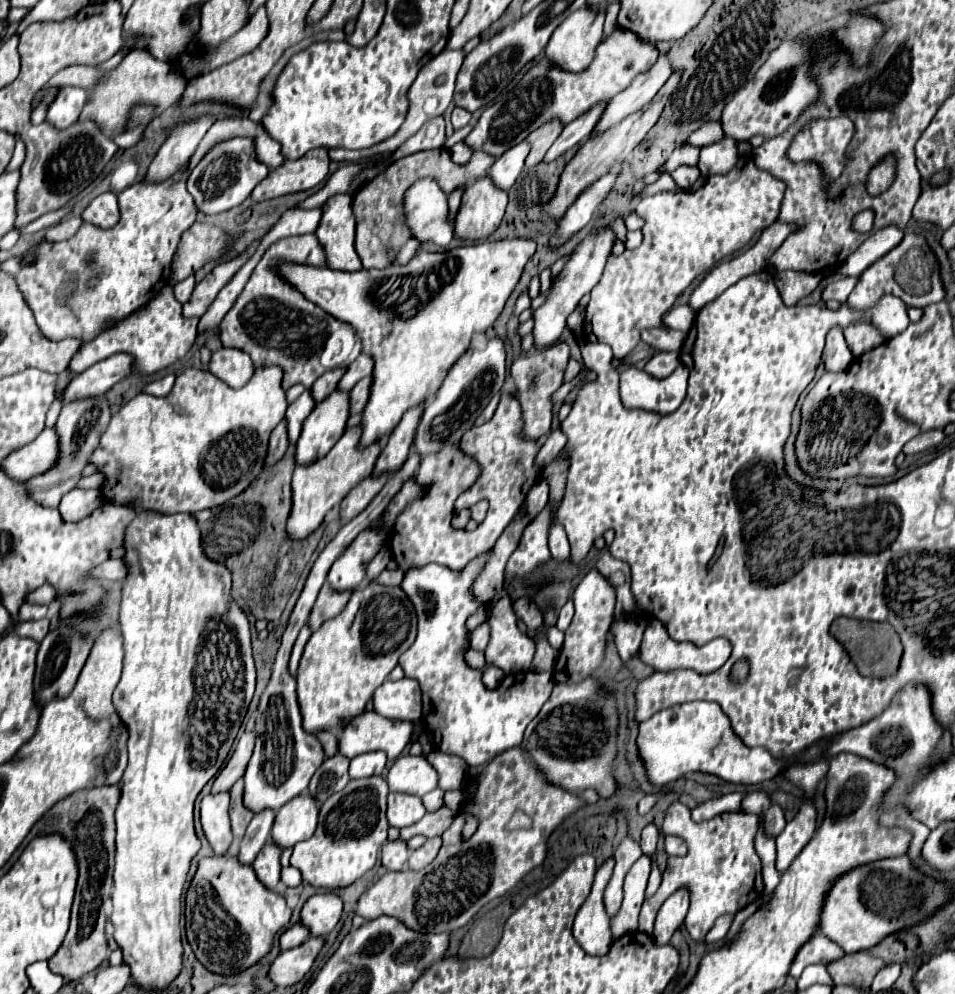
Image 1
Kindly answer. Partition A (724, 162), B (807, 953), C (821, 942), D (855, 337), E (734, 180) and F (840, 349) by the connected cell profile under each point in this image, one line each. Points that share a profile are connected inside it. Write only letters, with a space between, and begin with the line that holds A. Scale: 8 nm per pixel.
A
B C
D
E
F

